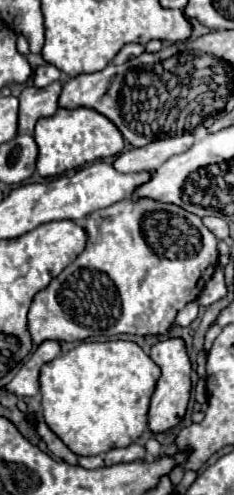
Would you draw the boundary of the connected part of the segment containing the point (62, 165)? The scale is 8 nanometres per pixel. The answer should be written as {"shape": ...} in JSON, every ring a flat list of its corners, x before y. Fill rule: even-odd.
{"shape":[[79,107,79,109,57,109,55,115,43,117,35,123,33,139,39,145,37,171,41,177,55,177,67,173,71,169,79,169,95,159,115,157,123,151,123,135,119,129,95,109]]}

